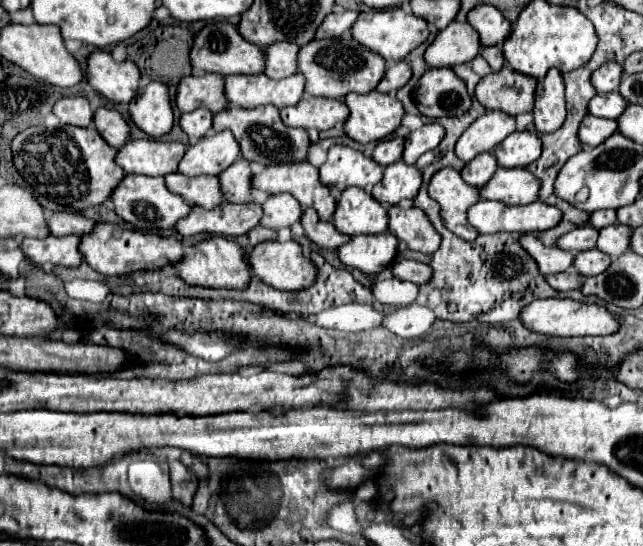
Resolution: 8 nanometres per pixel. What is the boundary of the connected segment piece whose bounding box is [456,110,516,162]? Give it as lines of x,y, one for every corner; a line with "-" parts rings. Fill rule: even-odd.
490,110
468,126
456,142
456,156
470,162
482,152
492,152
506,136
516,132
516,118

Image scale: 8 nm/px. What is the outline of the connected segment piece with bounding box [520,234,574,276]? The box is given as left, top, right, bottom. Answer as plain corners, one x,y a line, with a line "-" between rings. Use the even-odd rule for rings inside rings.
524,234
520,238
520,244
532,254
532,258
538,262
540,272
544,272
544,276
566,272
566,270
570,270
570,266
574,262
572,252
560,250
558,246
544,246
534,234

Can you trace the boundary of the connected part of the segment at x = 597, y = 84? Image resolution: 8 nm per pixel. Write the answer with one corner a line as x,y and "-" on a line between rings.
612,62
612,64
600,66
592,74
592,84
598,90
598,94
608,94
608,92
616,92
618,90
620,78
622,78
622,66

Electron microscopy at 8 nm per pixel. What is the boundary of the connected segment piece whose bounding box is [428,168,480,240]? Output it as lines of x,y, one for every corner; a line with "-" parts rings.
444,168
430,180
428,194
440,204
442,220
450,232
464,240
476,240
478,230
472,228
466,220
466,212
470,206
480,202
480,192
468,184
464,184
462,176
454,168

